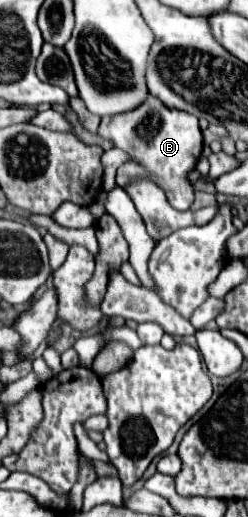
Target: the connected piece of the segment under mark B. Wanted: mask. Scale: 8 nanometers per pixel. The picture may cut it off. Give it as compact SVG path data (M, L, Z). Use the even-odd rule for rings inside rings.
M147 95L147 99L133 111L103 117L99 125L99 135L113 141L115 147L127 151L133 157L133 161L119 167L117 185L123 187L135 177L145 177L165 189L167 199L175 209L187 211L193 205L195 191L187 181L187 173L195 167L195 161L203 149L203 137L195 115L171 109L163 105L157 97Z

